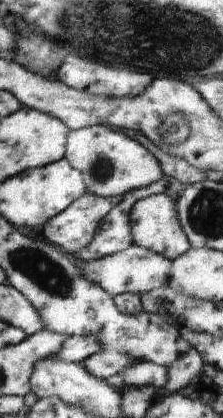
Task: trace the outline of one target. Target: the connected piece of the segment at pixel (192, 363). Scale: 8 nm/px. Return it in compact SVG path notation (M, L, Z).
M190 347L167 367L167 382L164 390L167 393L174 393L184 389L191 380L198 379L203 370L203 359L194 349Z

